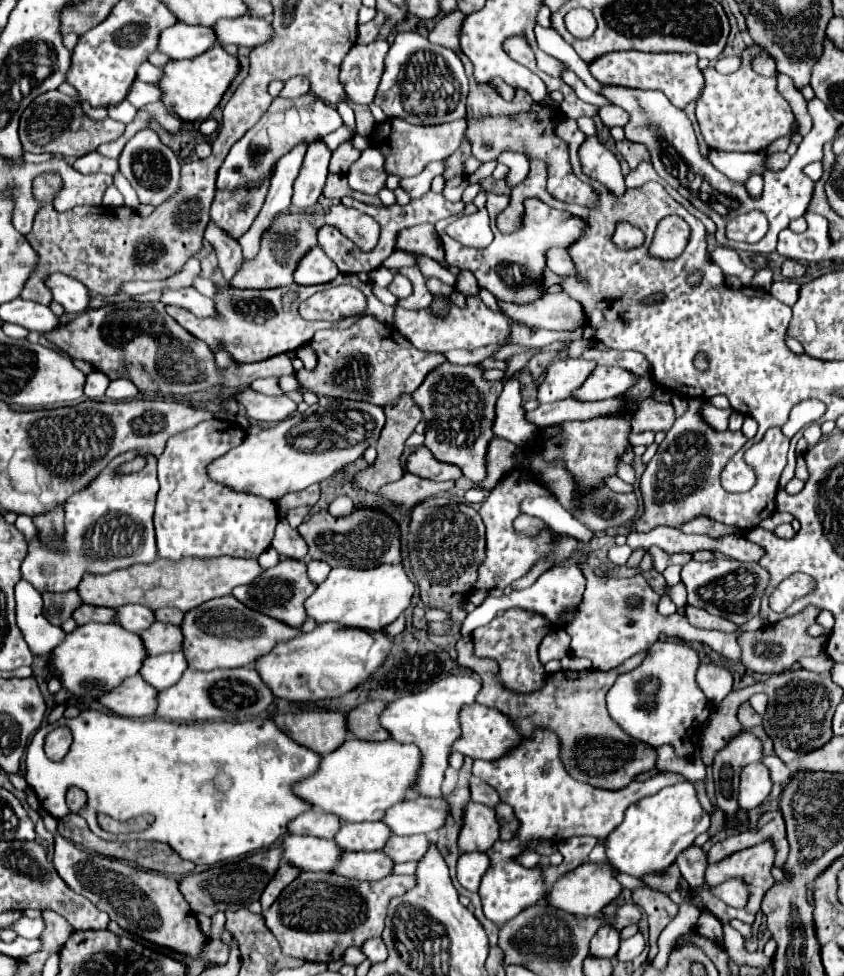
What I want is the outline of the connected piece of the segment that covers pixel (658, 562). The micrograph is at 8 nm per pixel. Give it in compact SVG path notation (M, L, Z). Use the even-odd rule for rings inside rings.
M652 546L648 552L652 556L654 570L658 570L658 572L664 572L672 564L686 564L690 560L690 554L666 554L664 550L660 550L656 546Z

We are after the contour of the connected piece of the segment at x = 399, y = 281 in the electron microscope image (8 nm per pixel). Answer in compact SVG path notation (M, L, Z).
M396 274L389 286L389 290L397 299L405 299L412 294L412 284L410 284L410 280L408 280L408 278L404 278L404 276Z

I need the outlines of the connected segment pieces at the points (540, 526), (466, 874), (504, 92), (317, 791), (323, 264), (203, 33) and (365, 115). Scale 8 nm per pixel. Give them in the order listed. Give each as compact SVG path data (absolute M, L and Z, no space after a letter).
M518 516L514 520L514 530L518 530L518 534L538 534L538 530L546 530L548 524L536 516Z
M460 854L458 858L458 882L470 890L470 892L476 892L478 890L478 884L484 876L484 872L488 870L490 866L490 858L486 854Z
M495 78L489 83L504 100L512 100L514 98L514 88L506 84L502 79Z
M348 738L338 750L322 756L322 762L310 778L292 786L294 794L314 808L336 814L344 822L380 820L384 812L402 802L406 790L412 788L420 768L420 750L414 744L400 744L394 740L364 742Z
M316 246L298 264L298 268L294 272L294 282L296 284L302 284L302 286L326 284L326 282L332 282L336 276L338 276L338 268L320 250L320 246Z
M176 22L174 26L162 30L158 38L158 52L174 58L194 58L214 46L214 30L206 26L188 26Z
M348 97L346 98L348 105L354 110L356 118L356 133L362 136L369 136L372 132L375 120L367 105L354 104Z

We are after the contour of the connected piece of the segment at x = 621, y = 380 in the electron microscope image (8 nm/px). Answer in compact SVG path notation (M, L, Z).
M600 366L586 378L586 382L572 394L572 398L578 398L578 402L598 402L602 398L614 398L622 394L626 388L634 384L636 376L624 368L606 368Z

